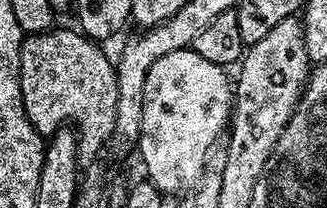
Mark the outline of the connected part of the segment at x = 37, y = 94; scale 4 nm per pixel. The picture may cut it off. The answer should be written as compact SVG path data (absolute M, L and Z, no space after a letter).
M58 26L52 31L40 31L34 35L26 34L21 41L21 52L19 53L19 81L21 82L21 100L25 106L27 117L31 121L31 125L37 130L42 137L53 135L59 128L66 125L75 125L77 133L77 142L79 144L79 151L82 156L90 155L96 157L100 150L103 149L103 141L106 135L107 128L107 112L110 109L110 68L107 66L107 55L100 51L98 44L94 40L88 39L85 35L81 34L80 30L72 29L68 31L67 28Z

